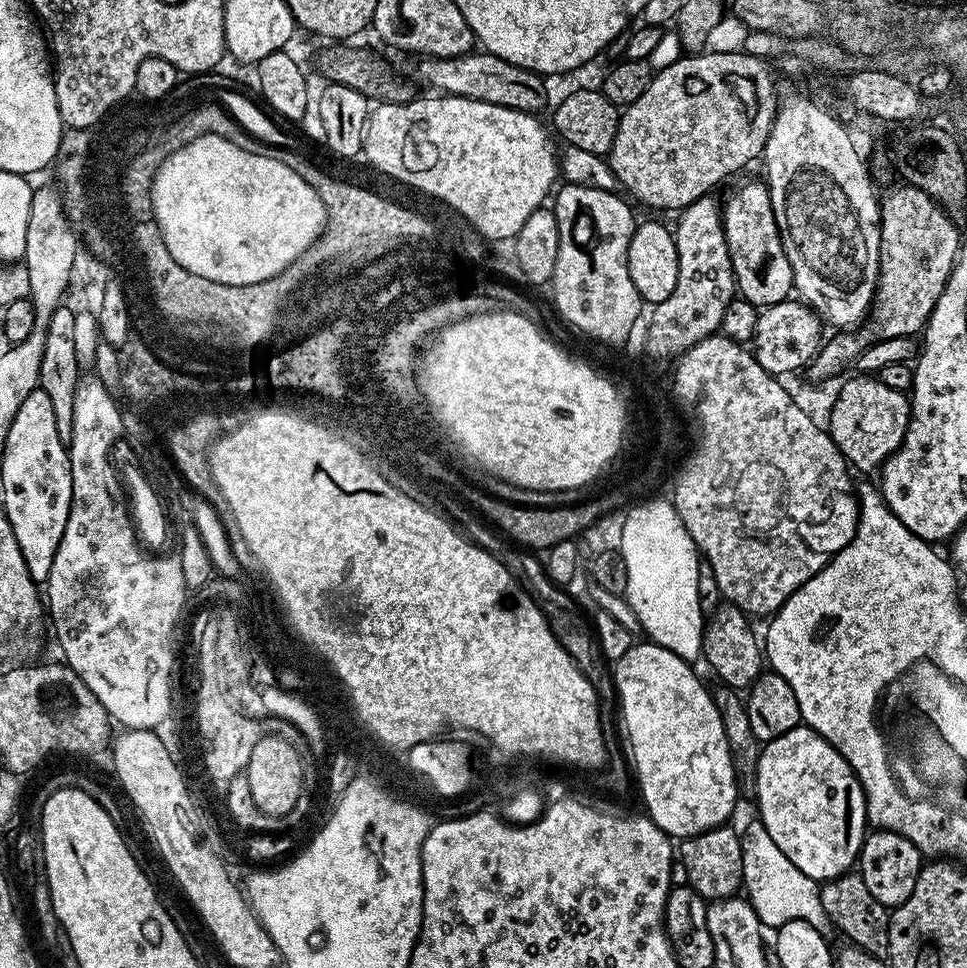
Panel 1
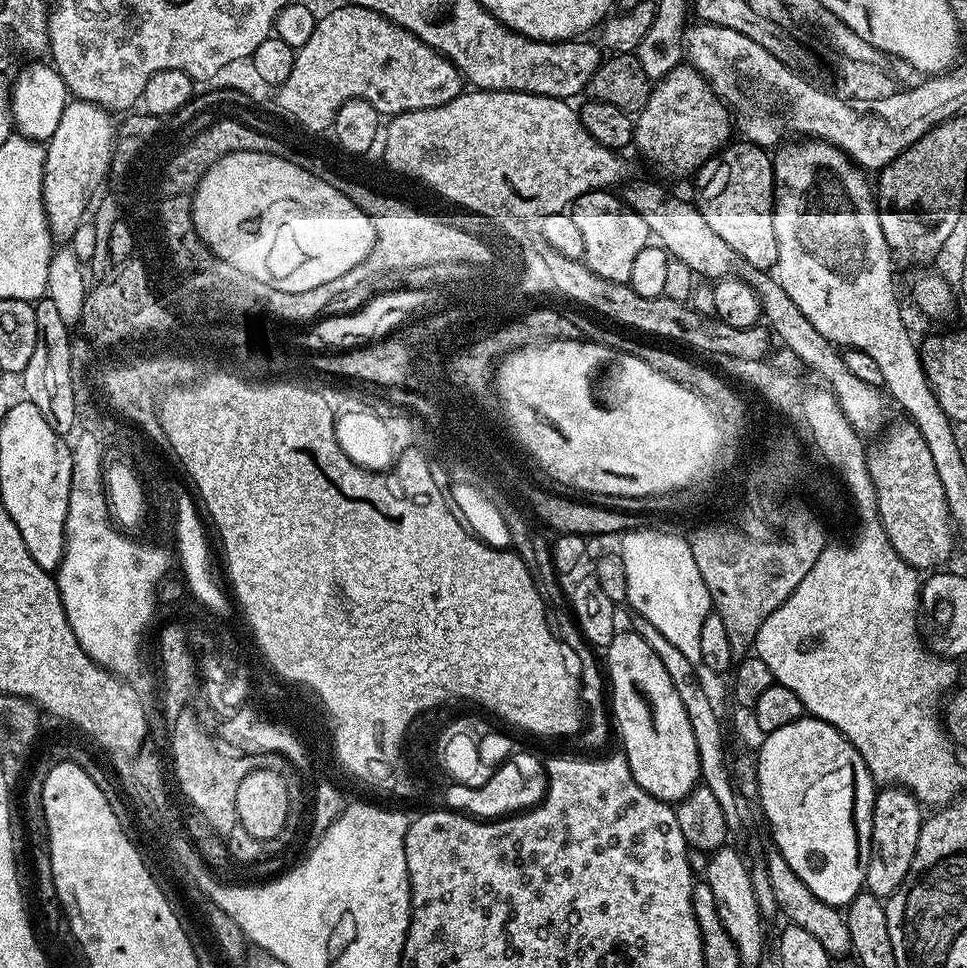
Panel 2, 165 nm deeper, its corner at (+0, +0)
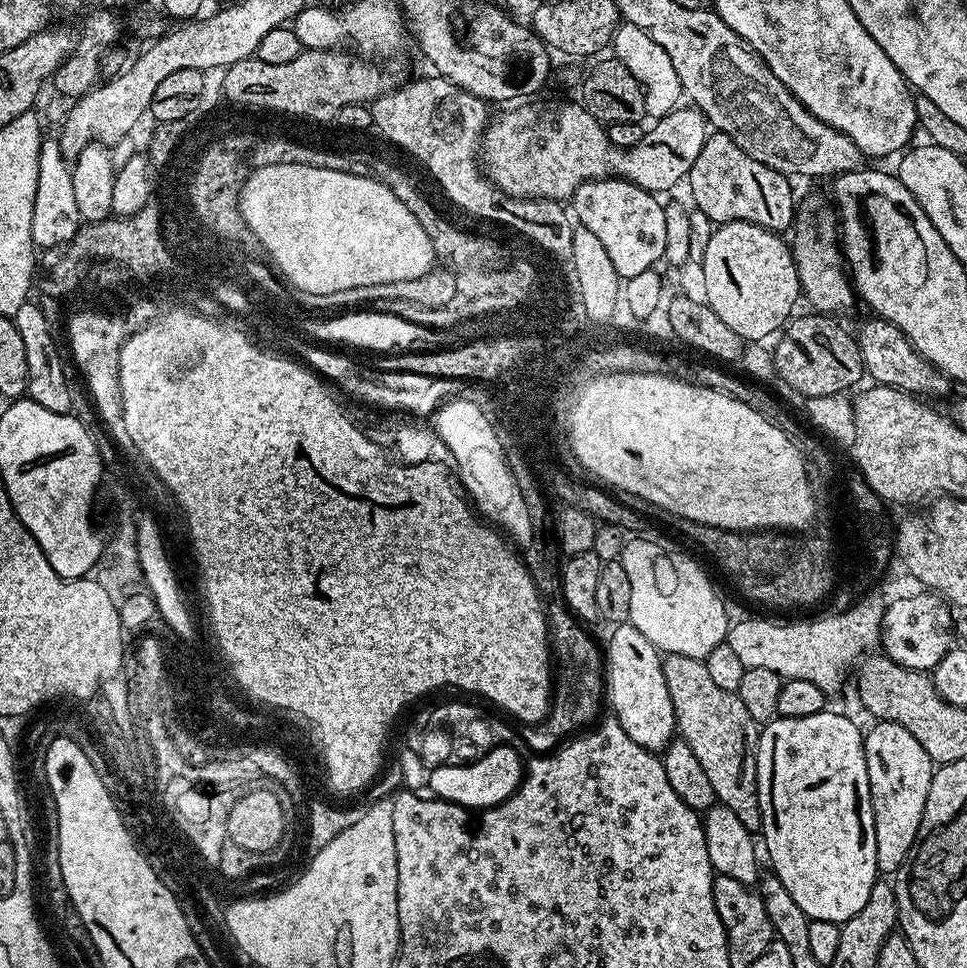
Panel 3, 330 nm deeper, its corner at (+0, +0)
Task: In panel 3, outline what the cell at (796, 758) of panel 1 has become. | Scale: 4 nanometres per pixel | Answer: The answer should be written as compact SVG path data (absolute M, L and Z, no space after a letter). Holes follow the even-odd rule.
M825 710L818 714L810 714L810 718L779 717L768 721L759 729L759 740L756 744L758 802L760 803L760 832L764 836L762 848L768 851L768 860L772 863L771 871L781 880L790 892L790 897L808 916L809 920L825 920L841 925L854 918L862 906L870 898L870 890L876 885L878 869L876 867L876 843L874 842L874 814L870 798L870 778L866 774L866 758L864 757L864 736L862 728L848 716L840 712Z

